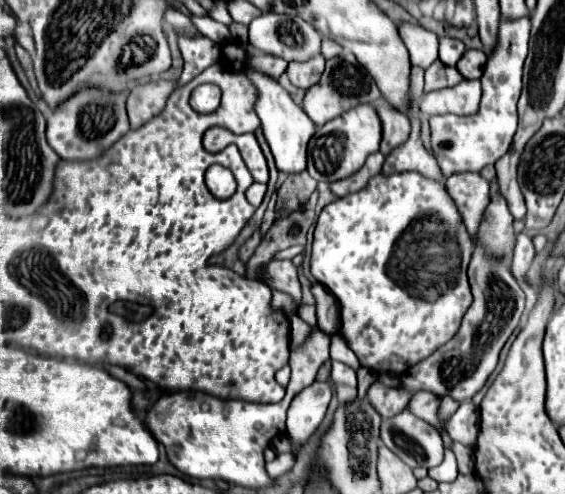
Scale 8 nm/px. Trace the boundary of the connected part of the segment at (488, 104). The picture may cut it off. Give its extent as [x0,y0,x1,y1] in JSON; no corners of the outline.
[431,18,529,178]

